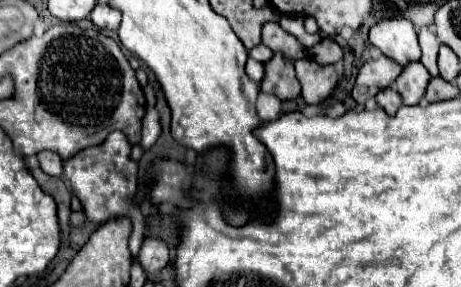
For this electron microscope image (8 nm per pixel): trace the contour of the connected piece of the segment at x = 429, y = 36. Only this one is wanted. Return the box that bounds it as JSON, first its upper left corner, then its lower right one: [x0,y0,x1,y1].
[418,27,440,77]

